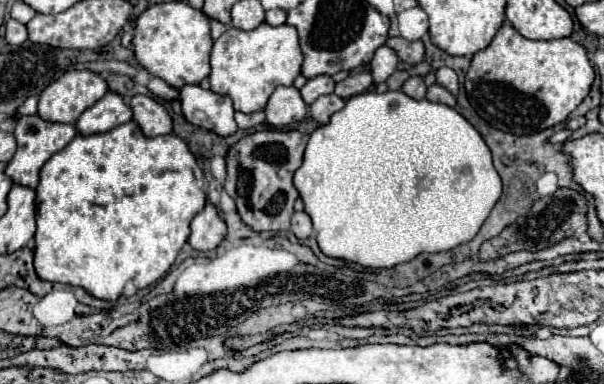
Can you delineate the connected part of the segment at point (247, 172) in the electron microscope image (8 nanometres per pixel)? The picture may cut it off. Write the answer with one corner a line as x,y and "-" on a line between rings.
256,131
234,143
226,155
228,175
224,189
226,193
236,201
238,215
242,221
254,229
254,231
288,231
290,229
290,217
294,213
294,201
298,199
298,191
292,183
292,177
296,169
302,165
304,147
308,143
308,135
300,131

